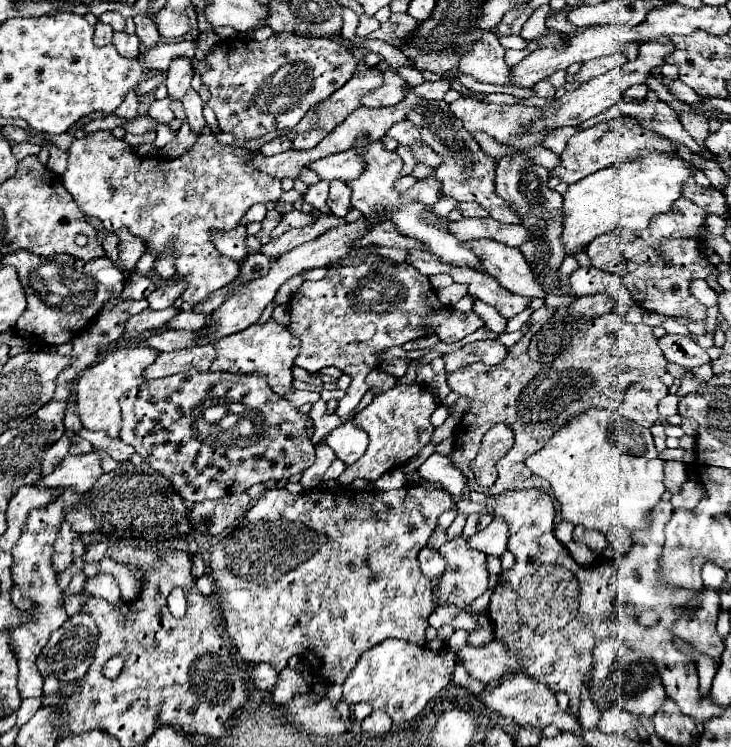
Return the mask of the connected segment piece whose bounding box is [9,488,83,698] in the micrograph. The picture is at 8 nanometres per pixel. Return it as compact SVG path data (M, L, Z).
M65 488L65 492L53 504L49 504L47 508L41 508L41 510L33 510L27 518L27 526L25 526L17 546L13 548L13 566L11 566L13 582L17 586L21 586L23 598L27 598L35 604L33 610L21 610L21 614L25 616L23 624L9 628L11 648L15 648L15 656L19 656L19 692L21 692L21 698L43 696L43 678L37 672L35 660L37 660L41 648L47 644L51 632L55 632L63 624L63 620L69 618L65 614L65 608L63 608L67 592L57 582L59 576L51 564L51 556L53 556L53 544L55 544L57 532L65 520L65 514L69 510L73 510L83 498L83 494L73 492L73 490L75 488Z

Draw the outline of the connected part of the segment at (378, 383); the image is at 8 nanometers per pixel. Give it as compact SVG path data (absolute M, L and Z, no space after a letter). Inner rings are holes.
M373 368L373 370L369 372L369 376L367 376L367 386L369 386L369 388L373 388L375 392L385 392L385 390L393 388L393 386L395 386L395 382L397 382L397 378L395 378L395 376L383 374L383 372L379 372L377 368Z

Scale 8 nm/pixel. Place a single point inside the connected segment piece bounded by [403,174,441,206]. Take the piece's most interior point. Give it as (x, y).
(427, 190)

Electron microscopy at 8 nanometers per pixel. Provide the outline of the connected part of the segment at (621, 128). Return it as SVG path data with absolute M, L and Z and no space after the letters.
M611 120L611 122L601 122L595 124L589 130L581 130L577 134L573 134L567 142L567 148L561 154L561 164L557 168L553 168L549 174L561 178L565 184L575 184L581 178L609 166L615 162L623 162L625 160L625 144L629 140L629 122L627 124L619 124L619 120Z

